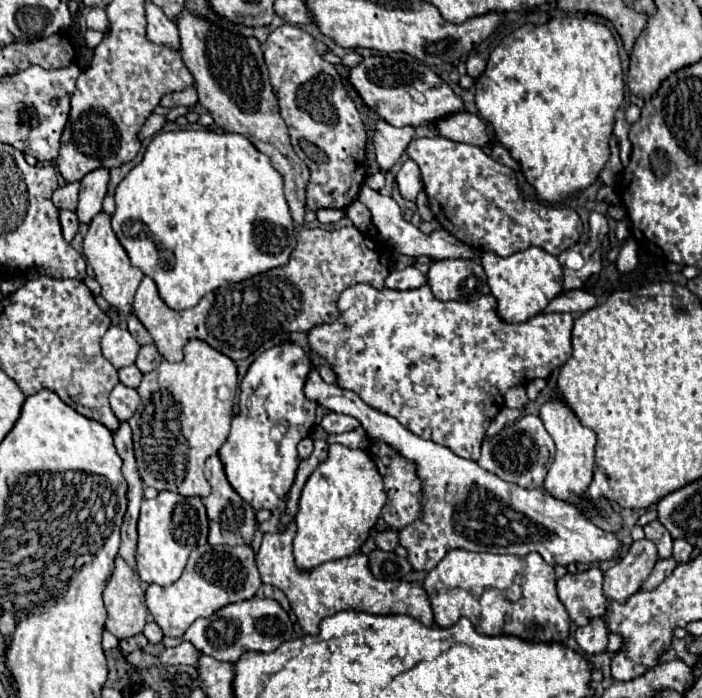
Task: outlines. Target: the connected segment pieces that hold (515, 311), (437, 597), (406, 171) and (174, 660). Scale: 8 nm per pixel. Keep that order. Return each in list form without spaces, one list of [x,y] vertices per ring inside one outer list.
[[[526,248],[524,252],[516,252],[508,258],[484,252],[480,256],[480,264],[484,266],[490,290],[498,300],[498,314],[506,322],[526,322],[542,312],[562,292],[562,266],[556,256],[544,252],[542,248]]]
[[[468,550],[448,552],[440,564],[428,572],[424,590],[430,598],[434,620],[448,628],[466,616],[480,634],[510,634],[528,642],[564,642],[570,634],[570,618],[556,594],[556,574],[538,552],[526,556],[476,554]]]
[[[406,160],[402,164],[402,168],[396,174],[396,182],[398,182],[398,190],[402,194],[404,200],[416,202],[418,192],[420,192],[420,170],[418,164],[414,160]]]
[[[182,642],[176,648],[164,648],[158,654],[162,666],[196,666],[198,650],[190,642]]]

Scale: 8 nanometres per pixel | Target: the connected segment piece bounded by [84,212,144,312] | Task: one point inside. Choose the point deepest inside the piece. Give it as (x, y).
(119, 279)

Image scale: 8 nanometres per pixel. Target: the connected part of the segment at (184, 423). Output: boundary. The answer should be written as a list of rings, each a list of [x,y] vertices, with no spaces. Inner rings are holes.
[[[188,340],[182,362],[162,360],[156,370],[144,374],[138,386],[140,408],[128,424],[134,432],[138,474],[146,486],[182,496],[208,496],[210,484],[204,476],[204,462],[228,438],[236,384],[234,360],[204,344],[204,340]]]

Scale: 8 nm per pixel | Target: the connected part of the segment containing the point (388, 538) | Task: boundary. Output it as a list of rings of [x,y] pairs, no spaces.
[[[384,530],[376,536],[376,546],[380,550],[386,550],[386,552],[392,552],[396,546],[398,546],[398,532],[396,530]]]

